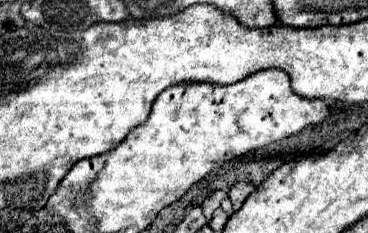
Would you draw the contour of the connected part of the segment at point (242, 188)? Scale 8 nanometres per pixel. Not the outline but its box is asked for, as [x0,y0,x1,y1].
[228,182,254,210]

